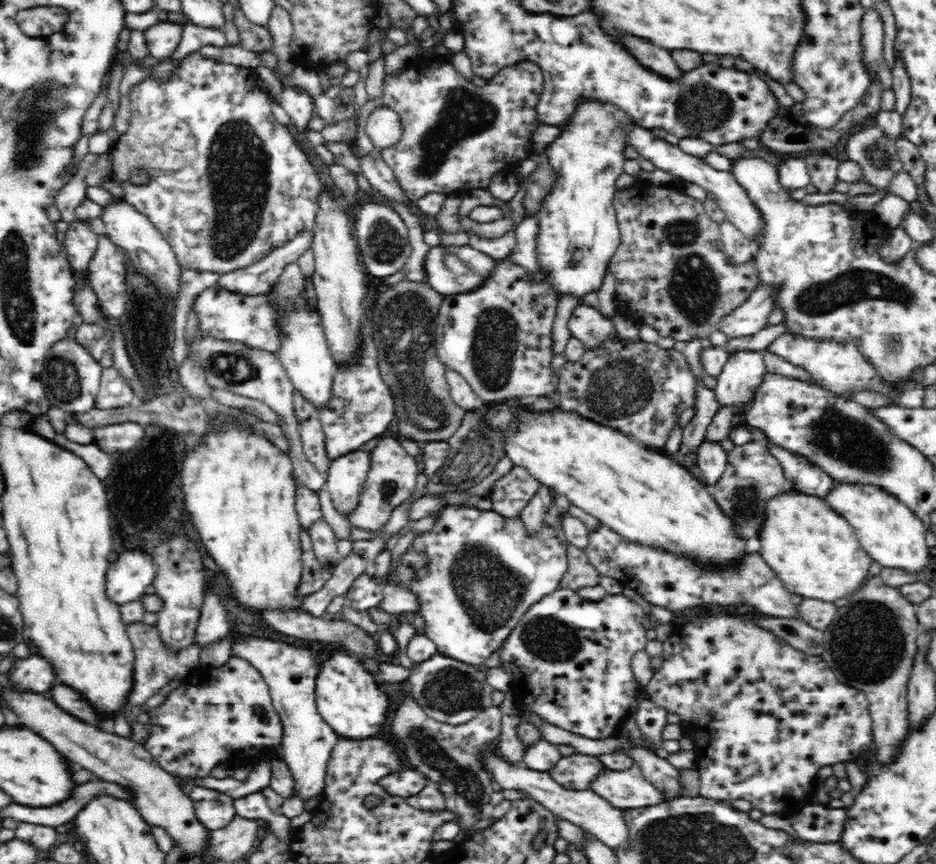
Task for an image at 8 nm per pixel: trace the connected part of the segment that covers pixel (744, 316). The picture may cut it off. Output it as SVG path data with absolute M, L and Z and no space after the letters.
M762 281L752 291L748 300L736 308L720 322L720 331L728 335L728 339L750 336L769 326L770 314L780 306L782 283Z

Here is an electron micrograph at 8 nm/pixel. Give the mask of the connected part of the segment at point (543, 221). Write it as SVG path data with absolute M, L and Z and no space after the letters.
M580 95L573 102L569 115L557 127L556 138L550 140L542 151L543 160L555 173L555 183L552 193L547 196L542 213L537 216L540 219L540 234L536 251L540 271L548 271L546 281L550 281L558 289L558 294L570 291L580 298L586 292L600 288L604 272L609 267L610 256L614 254L616 245L620 244L613 206L617 192L616 180L624 172L624 161L627 159L624 150L629 145L630 134L641 126L618 103L592 95Z

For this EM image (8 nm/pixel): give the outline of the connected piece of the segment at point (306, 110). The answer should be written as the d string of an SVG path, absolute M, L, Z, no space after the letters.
M283 88L278 95L278 103L286 110L291 122L300 132L308 131L306 122L314 116L311 98L297 88Z

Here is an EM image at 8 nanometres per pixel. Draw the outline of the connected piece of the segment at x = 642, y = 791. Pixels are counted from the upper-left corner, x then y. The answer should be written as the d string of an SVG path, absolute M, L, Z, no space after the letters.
M636 759L623 769L602 765L597 773L587 780L587 788L611 806L625 811L654 806L666 800L655 786L644 778L642 767Z

